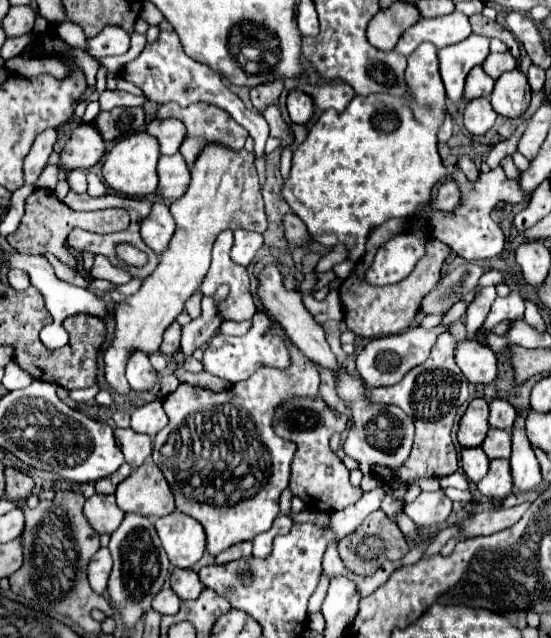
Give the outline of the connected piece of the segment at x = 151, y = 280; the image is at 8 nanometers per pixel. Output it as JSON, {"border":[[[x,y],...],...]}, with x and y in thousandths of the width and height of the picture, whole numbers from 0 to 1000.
{"border":[[[397,224],[368,230],[347,265],[347,290],[332,309],[310,318],[310,337],[321,359],[285,422],[260,437],[256,453],[241,466],[227,475],[212,475],[209,481],[212,516],[201,544],[191,550],[191,591],[194,600],[223,619],[234,616],[234,600],[227,594],[227,566],[234,550],[256,547],[263,553],[278,553],[289,547],[296,519],[332,487],[336,472],[365,450],[383,415],[383,393],[394,368],[412,359],[445,359],[463,365],[477,365],[485,359],[459,240],[445,234],[419,237],[416,230],[397,230]]]}

